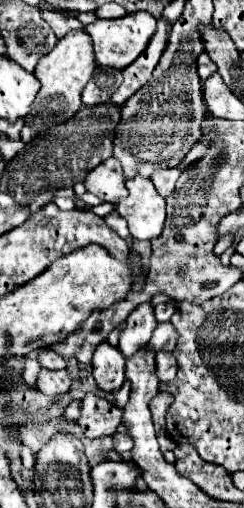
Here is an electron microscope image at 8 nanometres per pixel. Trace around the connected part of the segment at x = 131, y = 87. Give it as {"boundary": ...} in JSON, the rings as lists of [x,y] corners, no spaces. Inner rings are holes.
{"boundary":[[[159,17],[157,31],[153,33],[151,41],[147,43],[145,53],[141,53],[141,57],[137,57],[137,61],[133,61],[133,65],[123,69],[123,83],[113,93],[113,97],[111,97],[113,103],[117,103],[117,105],[125,103],[133,93],[137,93],[151,79],[151,73],[153,73],[155,65],[159,63],[159,57],[167,45],[169,31],[171,31],[171,23],[163,17]]]}

